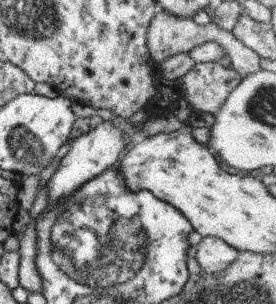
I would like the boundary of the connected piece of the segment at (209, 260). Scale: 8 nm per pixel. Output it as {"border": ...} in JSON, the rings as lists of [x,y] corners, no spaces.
{"border":[[[201,237],[195,246],[195,261],[203,272],[211,276],[229,267],[235,261],[237,252],[221,239]]]}

